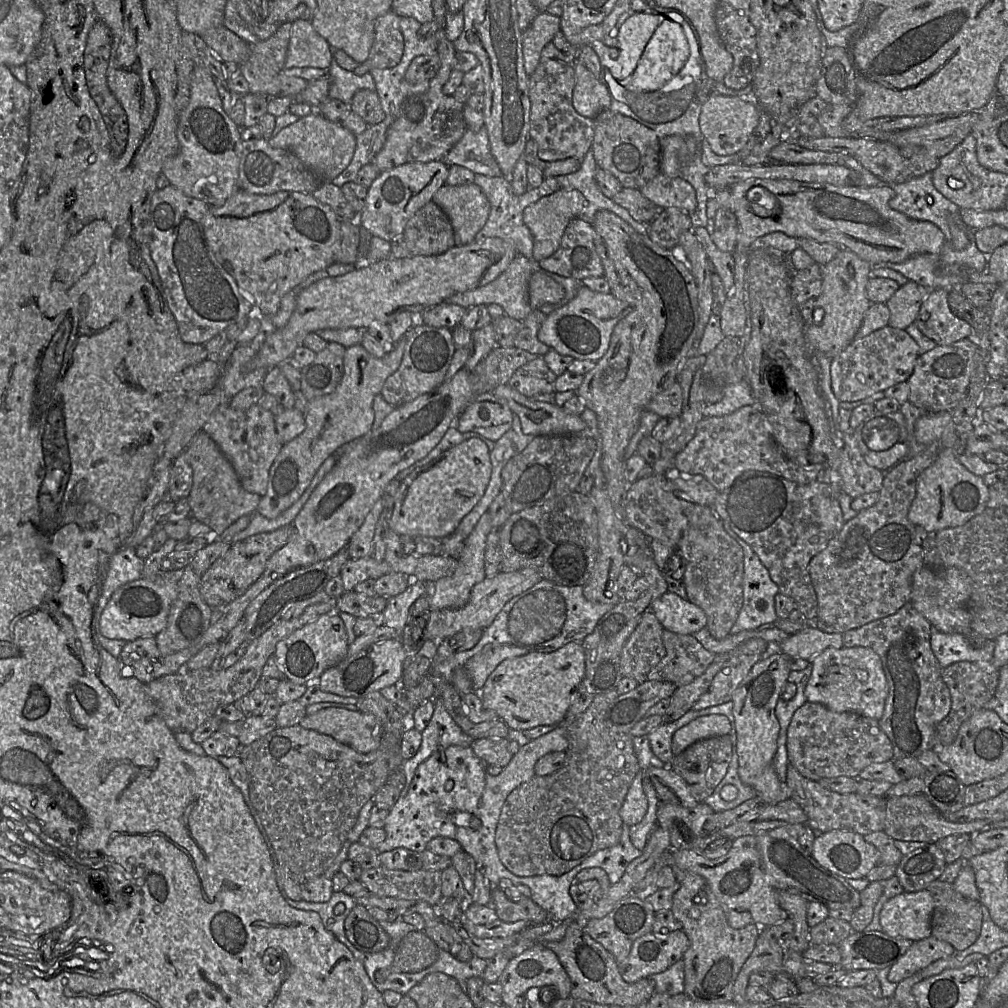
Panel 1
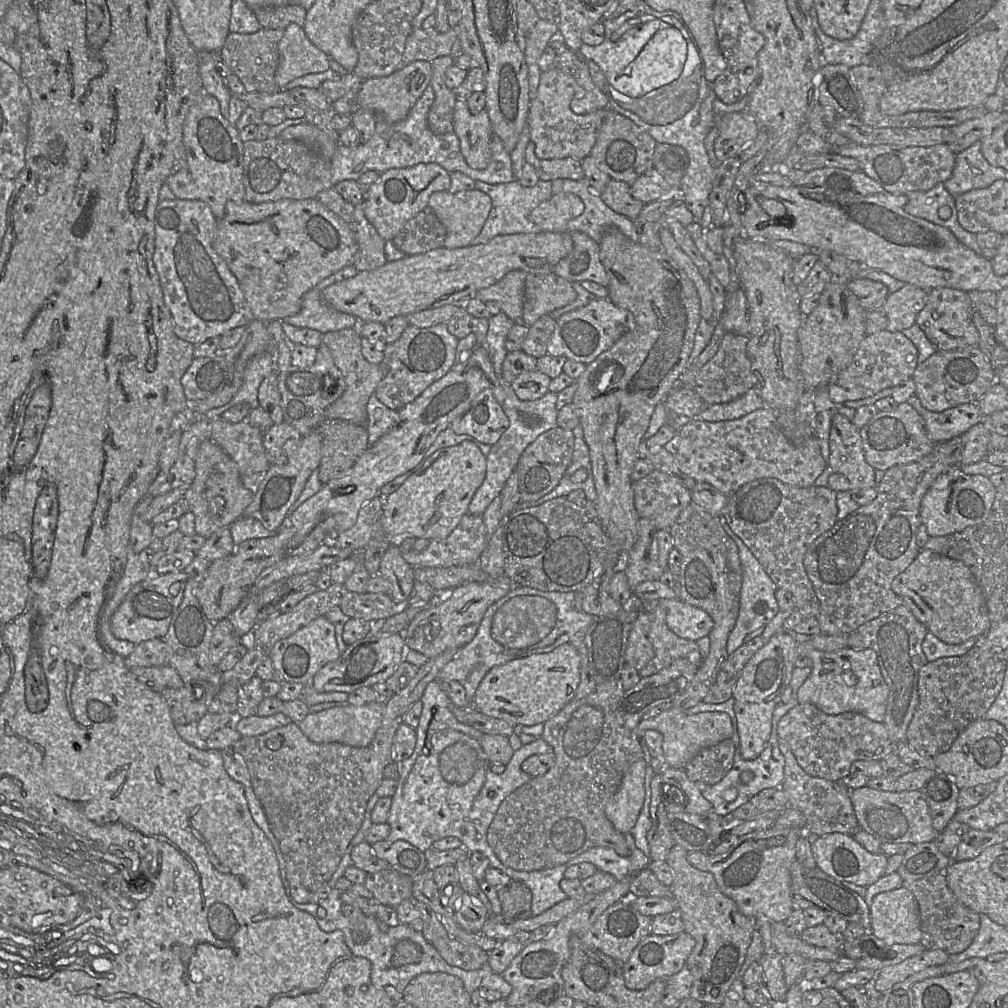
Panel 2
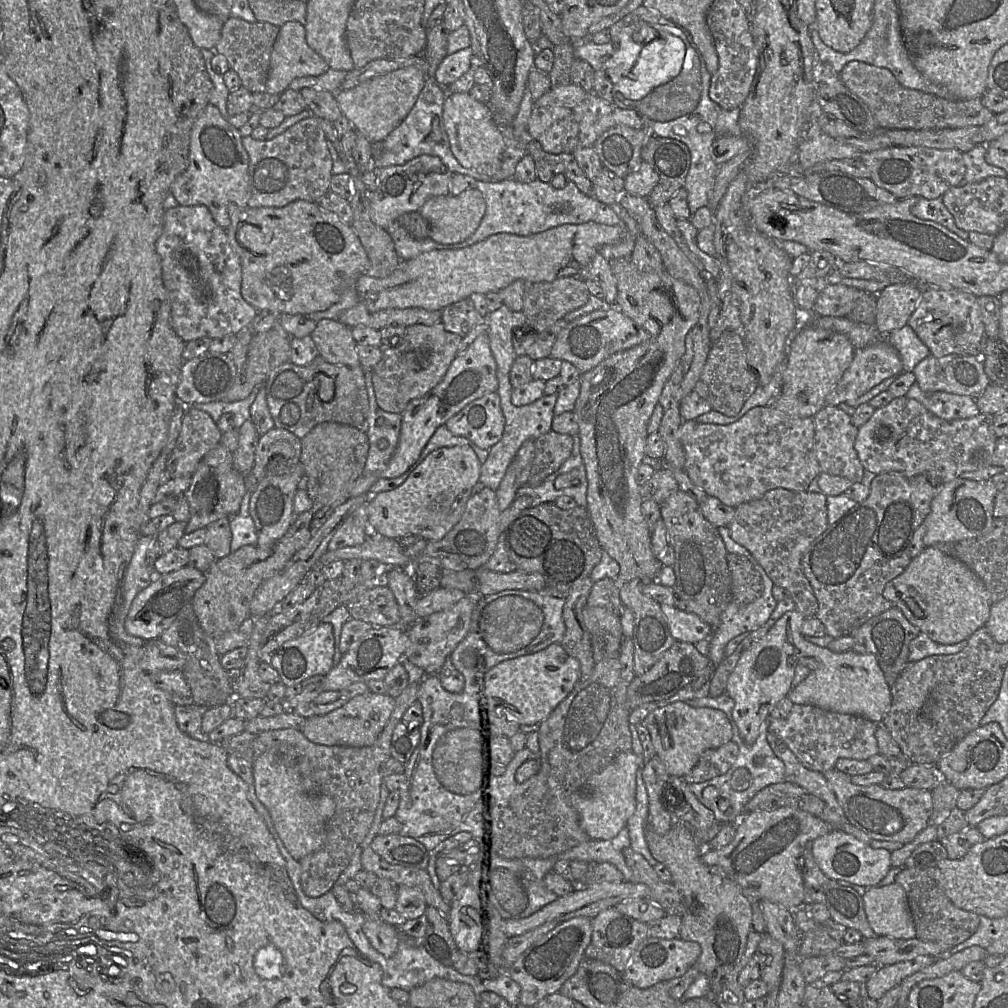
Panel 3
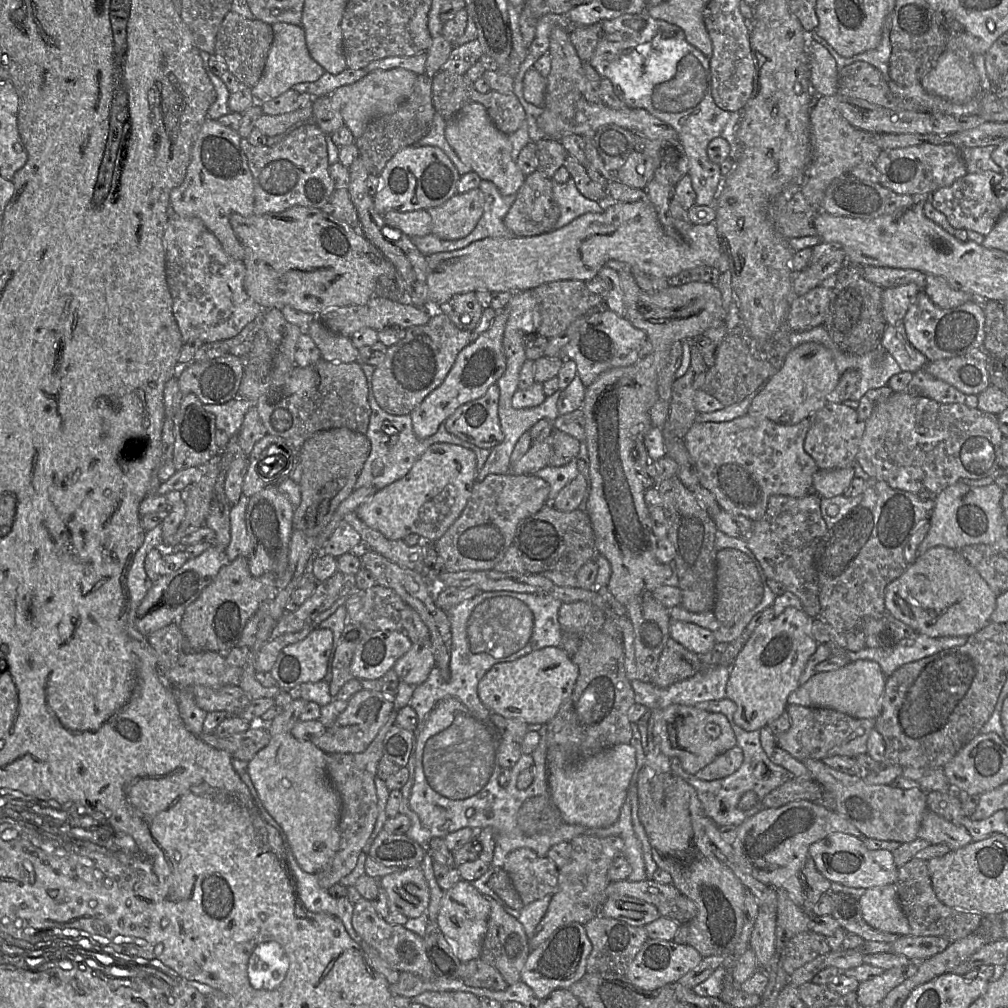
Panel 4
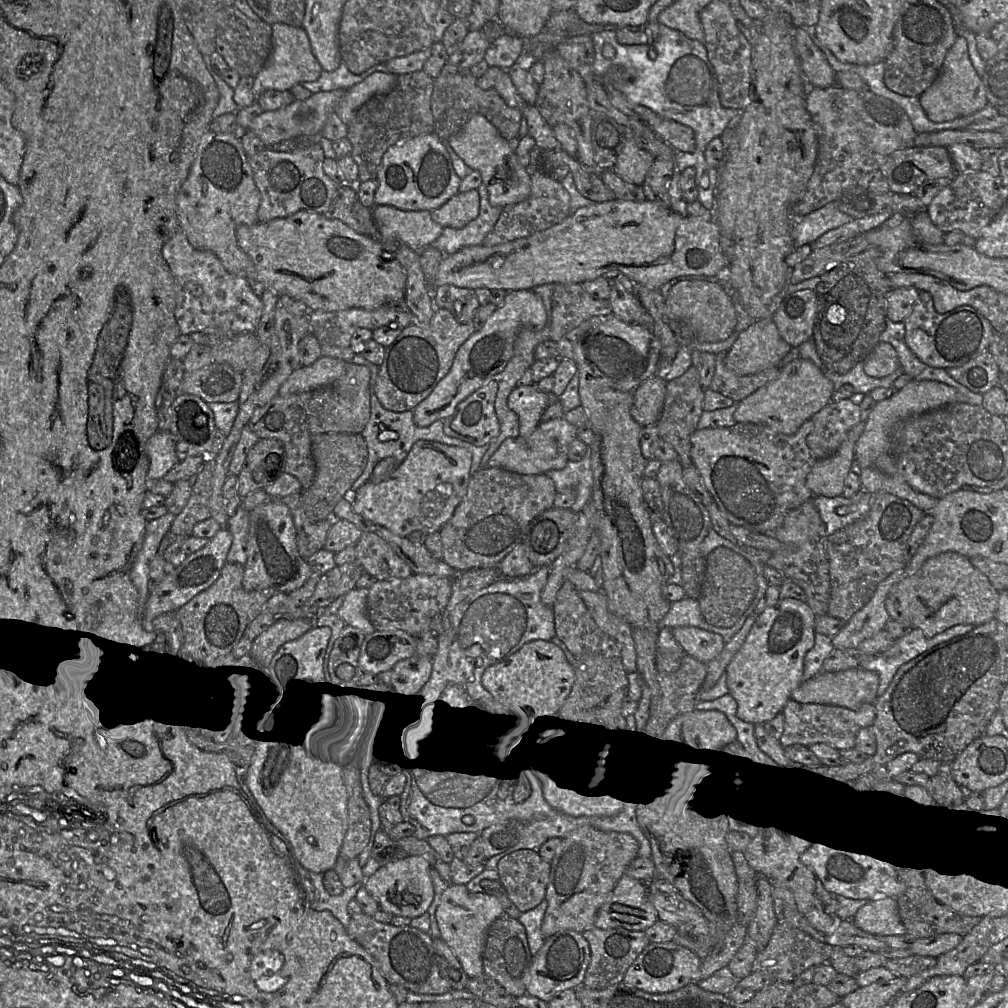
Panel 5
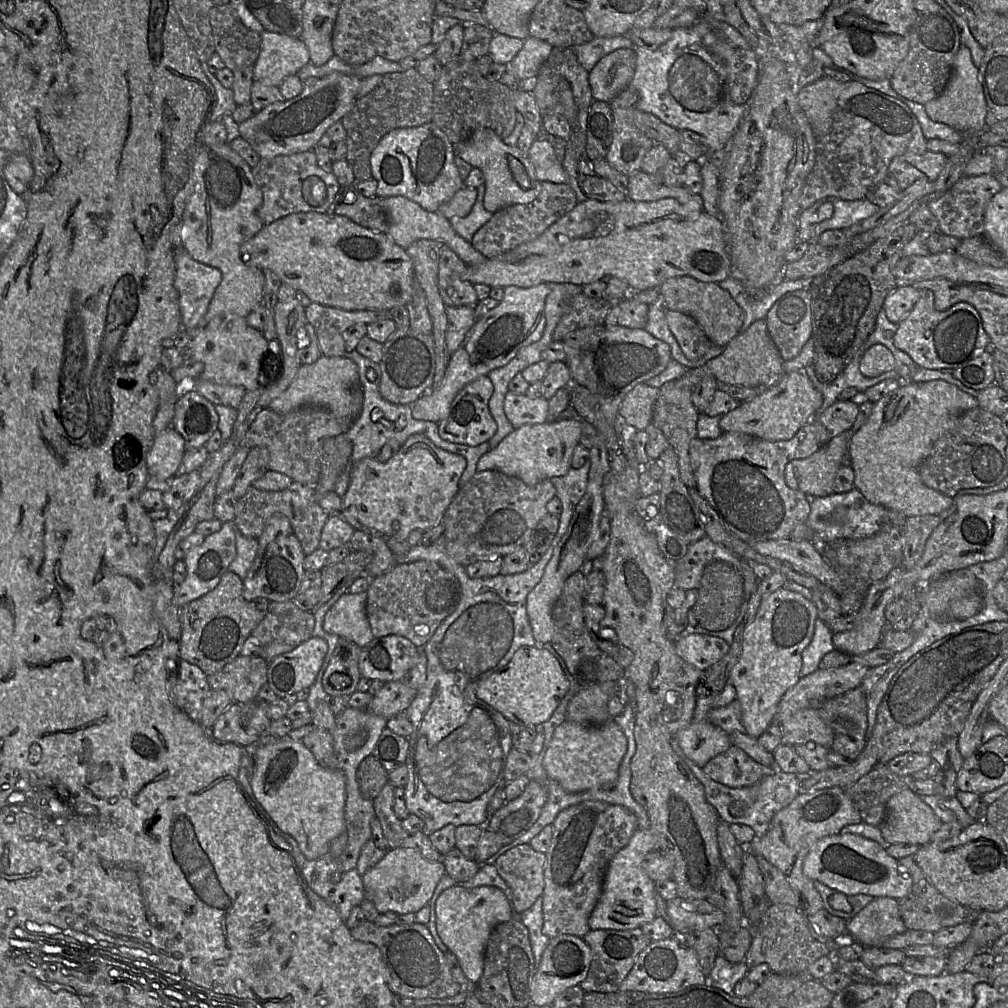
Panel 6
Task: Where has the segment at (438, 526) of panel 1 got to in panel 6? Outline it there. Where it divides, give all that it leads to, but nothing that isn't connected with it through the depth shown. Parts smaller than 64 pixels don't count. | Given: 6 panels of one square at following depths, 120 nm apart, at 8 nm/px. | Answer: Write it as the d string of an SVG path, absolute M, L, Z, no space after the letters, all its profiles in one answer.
M413 434L388 461L364 458L353 466L347 492L342 498L343 508L364 526L383 534L382 537L404 542L411 531L426 531L443 520L446 510L460 490L459 480L466 466L465 457L439 448L423 434Z

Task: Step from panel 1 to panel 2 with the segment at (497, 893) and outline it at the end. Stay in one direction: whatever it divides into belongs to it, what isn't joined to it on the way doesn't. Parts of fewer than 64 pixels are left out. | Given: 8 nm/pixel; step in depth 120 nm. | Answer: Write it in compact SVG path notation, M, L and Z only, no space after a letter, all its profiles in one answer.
M512 880L508 885L496 888L503 916L520 920L532 916L532 892L526 884Z

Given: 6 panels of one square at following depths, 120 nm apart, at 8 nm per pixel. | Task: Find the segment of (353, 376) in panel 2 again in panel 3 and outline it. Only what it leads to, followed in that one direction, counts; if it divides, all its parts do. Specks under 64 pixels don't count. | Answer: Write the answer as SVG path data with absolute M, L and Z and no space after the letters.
M321 319L311 333L318 353L327 362L350 367L361 366L352 328L332 319Z

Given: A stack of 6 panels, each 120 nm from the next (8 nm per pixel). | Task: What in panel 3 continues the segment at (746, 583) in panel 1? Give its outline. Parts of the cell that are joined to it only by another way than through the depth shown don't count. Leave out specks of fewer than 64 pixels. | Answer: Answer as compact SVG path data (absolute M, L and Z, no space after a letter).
M717 527L718 533L720 534L725 548L728 553L735 553L739 555L745 556L753 565L755 570L759 573L762 583L763 583L763 593L762 595L757 598L754 602L748 605L739 605L738 603L731 601L727 608L722 612L720 616L720 622L718 626L712 631L709 639L710 650L708 653L708 659L711 661L711 664L714 668L716 668L719 663L722 661L724 656L724 650L727 643L734 637L742 634L742 633L749 633L753 630L756 630L762 627L769 617L771 616L772 612L774 611L777 601L772 596L772 587L774 583L771 579L767 576L764 569L759 565L757 560L753 557L753 555L742 545L736 543L730 535L730 531L728 527Z

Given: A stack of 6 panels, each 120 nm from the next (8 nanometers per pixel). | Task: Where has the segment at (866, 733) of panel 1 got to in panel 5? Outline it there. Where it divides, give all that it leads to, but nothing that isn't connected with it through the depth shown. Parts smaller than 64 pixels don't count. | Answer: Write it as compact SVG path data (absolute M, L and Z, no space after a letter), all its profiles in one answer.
M789 699L781 714L784 717L783 734L776 743L781 753L805 751L828 746L838 752L853 749L858 731L872 725L875 718L875 705L864 704L856 710L821 704L800 704Z

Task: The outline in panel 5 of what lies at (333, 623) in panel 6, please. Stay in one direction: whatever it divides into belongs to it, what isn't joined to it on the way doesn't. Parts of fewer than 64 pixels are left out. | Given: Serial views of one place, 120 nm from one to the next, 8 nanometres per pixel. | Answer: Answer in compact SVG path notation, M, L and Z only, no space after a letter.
M365 588L352 589L344 595L342 605L338 610L338 616L345 626L355 627L365 635L375 632L366 614L368 591Z

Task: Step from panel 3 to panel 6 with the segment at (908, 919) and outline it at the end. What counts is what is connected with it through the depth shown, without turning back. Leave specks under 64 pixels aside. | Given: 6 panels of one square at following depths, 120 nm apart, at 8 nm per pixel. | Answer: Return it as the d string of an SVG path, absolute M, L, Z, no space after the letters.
M891 897L874 898L854 917L845 921L849 941L857 942L863 947L880 947L887 938L903 934L907 930L899 913L898 900Z

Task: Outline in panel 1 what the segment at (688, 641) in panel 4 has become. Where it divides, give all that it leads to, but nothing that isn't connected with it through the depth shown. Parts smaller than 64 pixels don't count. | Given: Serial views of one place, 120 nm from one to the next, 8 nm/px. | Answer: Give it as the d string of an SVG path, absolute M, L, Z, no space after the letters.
M666 592L652 603L652 612L664 629L681 635L693 635L707 626L705 612L687 599Z

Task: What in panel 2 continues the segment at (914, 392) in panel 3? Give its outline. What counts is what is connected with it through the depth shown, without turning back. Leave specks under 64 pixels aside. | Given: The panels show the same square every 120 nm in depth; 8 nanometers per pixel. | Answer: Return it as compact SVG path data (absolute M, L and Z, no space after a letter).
M915 394L907 403L922 417L927 437L934 444L960 436L973 425L984 421L979 402L964 403L942 412L927 410Z

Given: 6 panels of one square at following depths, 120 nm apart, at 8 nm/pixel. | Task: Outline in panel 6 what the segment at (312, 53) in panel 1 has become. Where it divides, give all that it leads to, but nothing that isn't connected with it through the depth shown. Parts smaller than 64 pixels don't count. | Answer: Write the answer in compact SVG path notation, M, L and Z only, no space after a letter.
M264 30L261 49L253 65L253 80L279 87L283 80L310 62L307 46L301 38Z

